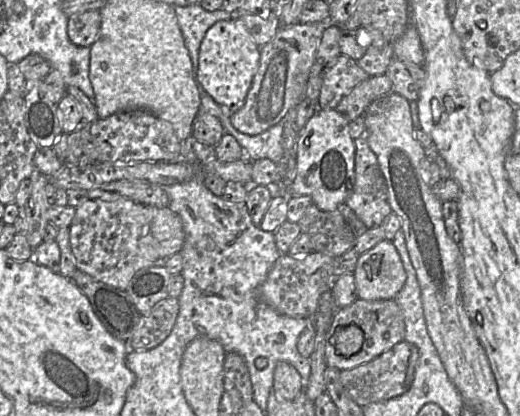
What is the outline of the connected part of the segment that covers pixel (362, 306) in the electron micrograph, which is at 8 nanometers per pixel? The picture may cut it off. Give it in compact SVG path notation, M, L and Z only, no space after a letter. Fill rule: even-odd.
M357 298L351 305L339 308L332 324L325 336L325 356L327 366L336 367L339 370L347 370L367 363L378 357L383 352L392 348L395 344L404 340L405 322L400 306L395 299L364 300ZM355 324L364 332L364 341L361 349L354 355L342 356L335 349L335 332L341 328Z

